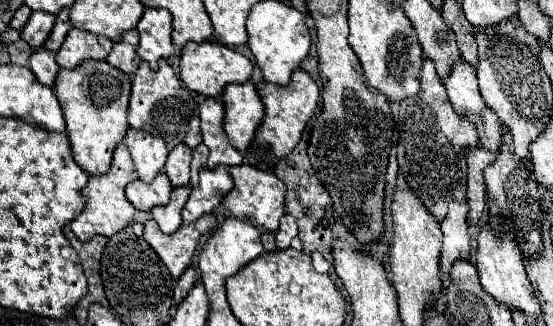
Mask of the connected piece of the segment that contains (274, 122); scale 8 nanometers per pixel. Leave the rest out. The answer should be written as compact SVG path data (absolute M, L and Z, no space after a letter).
M301 69L293 71L291 83L287 87L273 85L273 83L259 83L257 91L259 91L261 101L265 103L265 117L255 135L253 145L245 153L245 161L255 167L259 167L259 161L275 165L281 157L285 157L299 143L307 121L313 117L313 113L319 105L321 91L319 91L317 83L313 81L313 77Z

